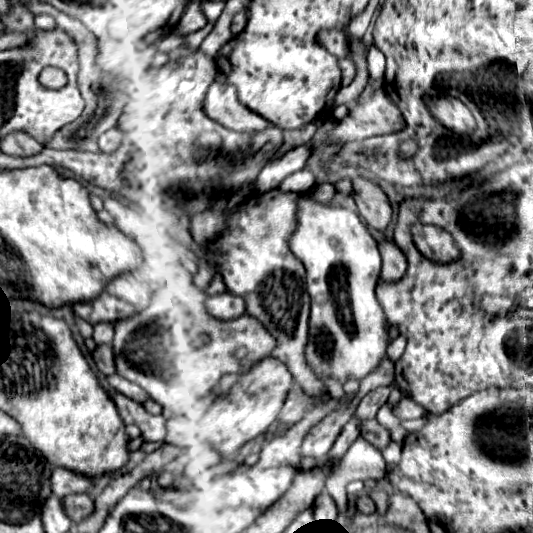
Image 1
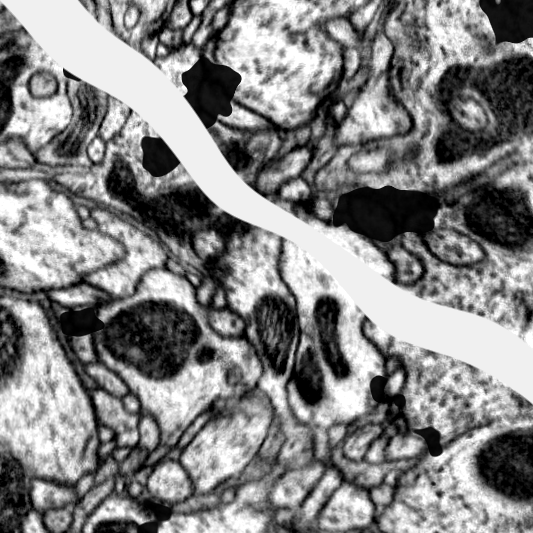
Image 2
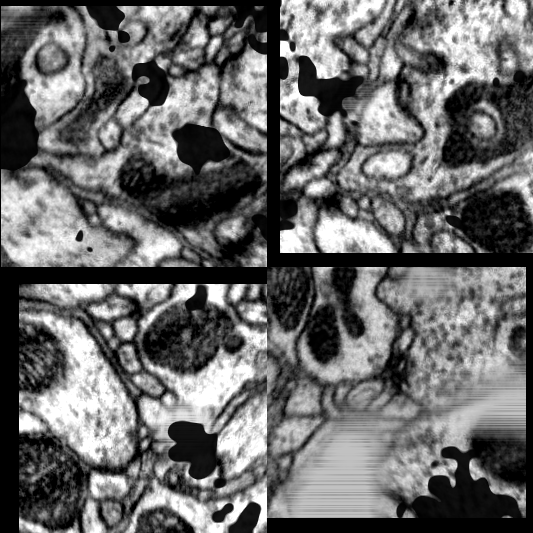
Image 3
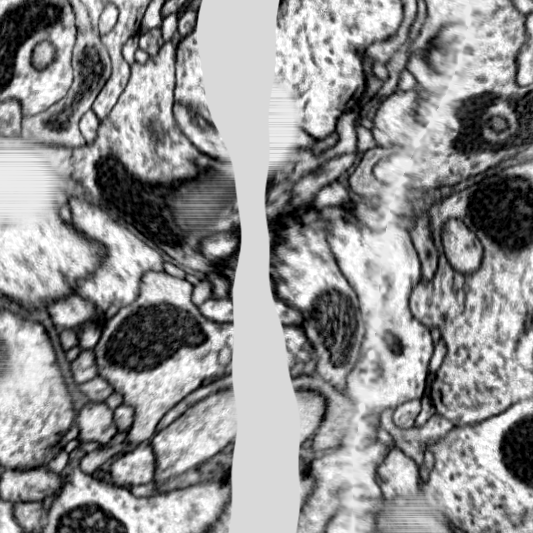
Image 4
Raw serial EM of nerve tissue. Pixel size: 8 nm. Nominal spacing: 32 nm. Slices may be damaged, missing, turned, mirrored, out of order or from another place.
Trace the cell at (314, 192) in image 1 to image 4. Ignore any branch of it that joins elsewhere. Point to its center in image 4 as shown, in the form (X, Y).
(368, 214)

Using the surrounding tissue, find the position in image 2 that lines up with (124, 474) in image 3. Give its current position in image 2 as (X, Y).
(77, 484)

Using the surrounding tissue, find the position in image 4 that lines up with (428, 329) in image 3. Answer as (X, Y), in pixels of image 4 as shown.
(454, 347)

